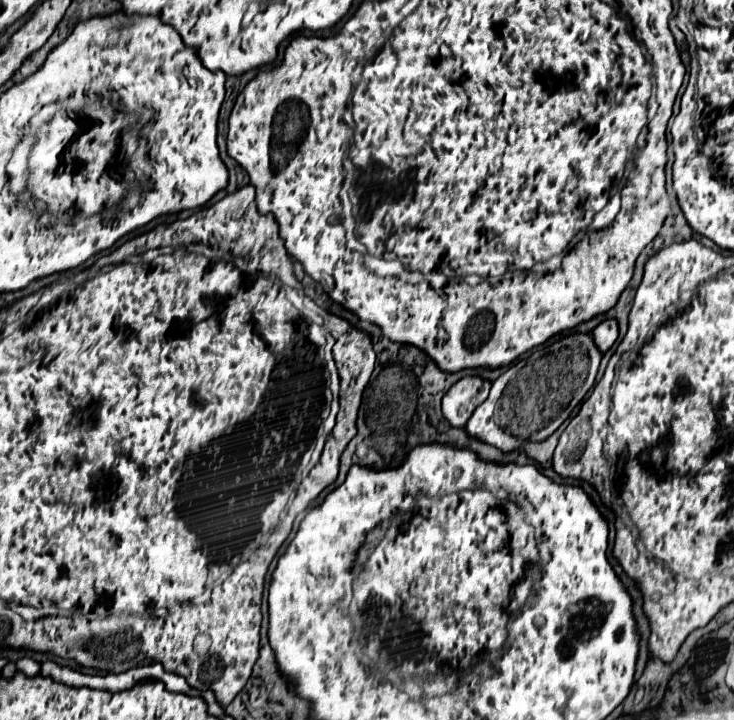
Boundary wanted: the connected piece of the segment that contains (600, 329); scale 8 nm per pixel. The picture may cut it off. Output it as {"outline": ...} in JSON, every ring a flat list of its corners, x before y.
{"outline":[[607,318,593,330,593,336,597,336,597,346,601,346,601,352,605,352,605,350,609,350,613,346,613,342,617,340,617,334,619,334,617,328,619,328,617,320]]}

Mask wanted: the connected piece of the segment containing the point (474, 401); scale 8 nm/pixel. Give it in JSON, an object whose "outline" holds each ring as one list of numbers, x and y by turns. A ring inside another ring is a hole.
{"outline":[[467,376,455,382,443,396,443,416,449,424,463,428,473,410,485,402,491,390,491,382,481,376]]}

